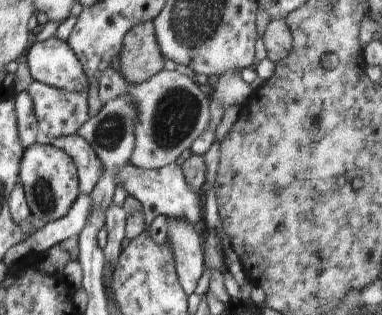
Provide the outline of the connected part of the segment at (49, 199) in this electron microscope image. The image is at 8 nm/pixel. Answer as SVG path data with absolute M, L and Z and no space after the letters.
M34 143L24 149L19 168L19 182L23 186L32 216L42 224L51 223L65 214L79 195L79 176L72 159L62 149Z

